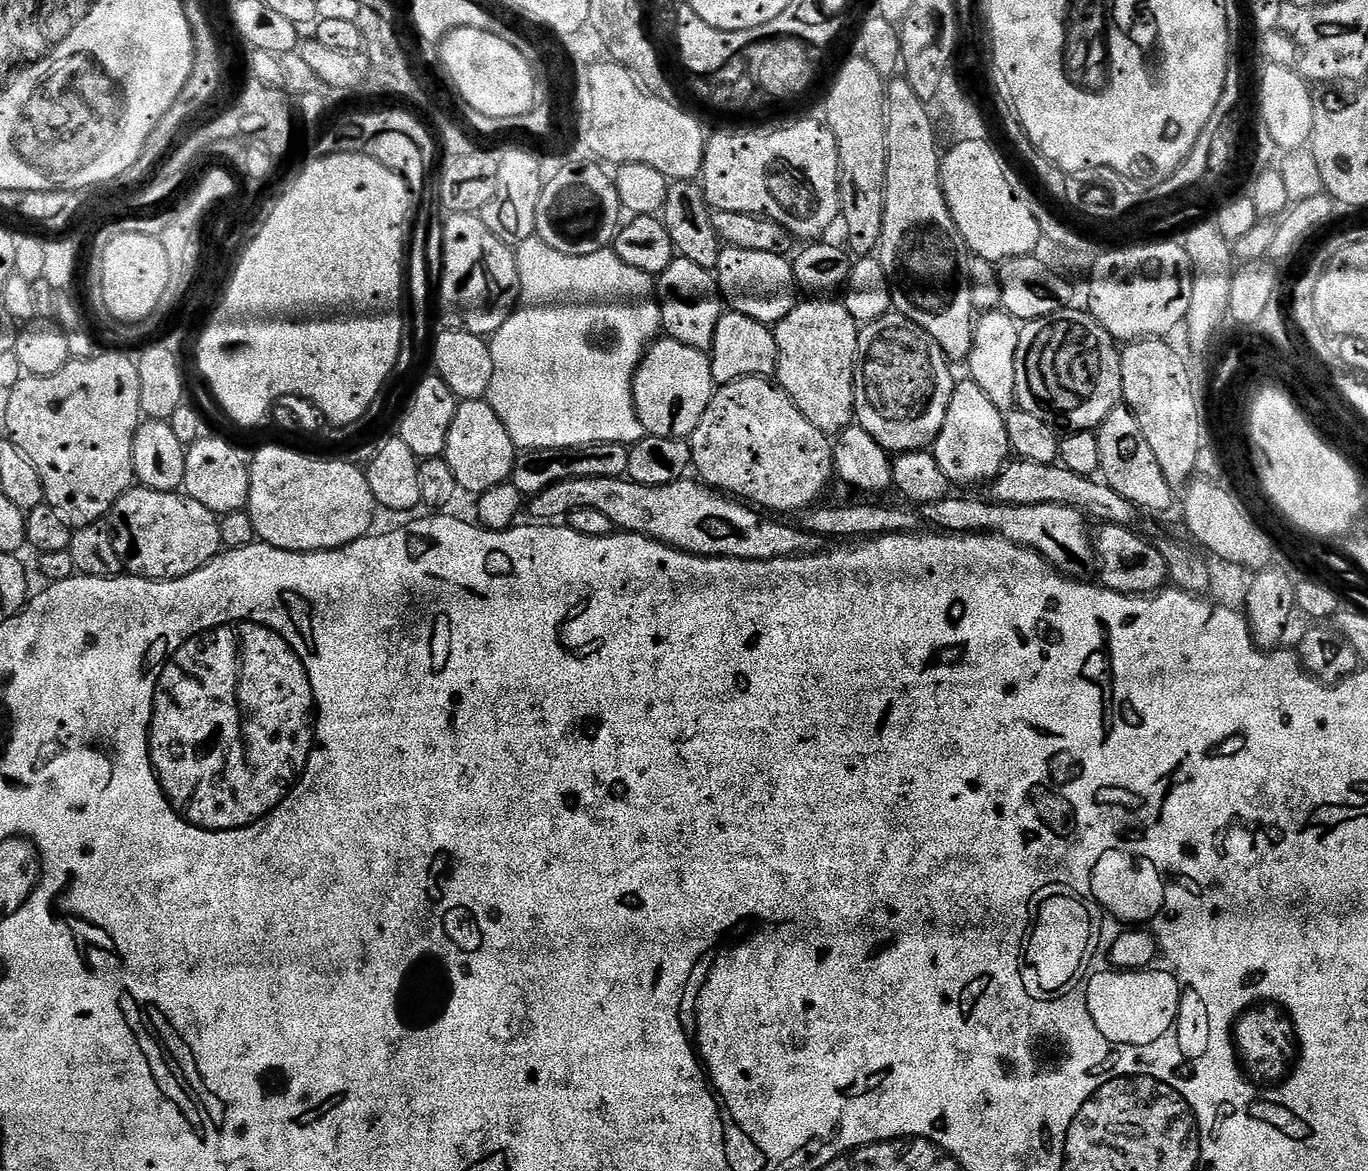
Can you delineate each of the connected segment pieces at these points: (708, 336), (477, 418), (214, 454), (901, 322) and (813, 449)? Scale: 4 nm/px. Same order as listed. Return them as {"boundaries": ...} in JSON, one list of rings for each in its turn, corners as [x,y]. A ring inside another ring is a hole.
{"boundaries":[[[[677,258],[670,262],[670,266],[666,266],[655,285],[656,298],[660,301],[660,323],[667,339],[682,342],[682,346],[711,349],[714,330],[718,330],[720,317],[726,311],[715,275],[695,262]]],[[[462,400],[456,405],[454,422],[450,422],[450,434],[446,434],[446,446],[442,459],[454,470],[457,489],[473,494],[490,490],[499,484],[509,483],[512,467],[516,461],[516,443],[506,434],[502,418],[482,400]]],[[[208,436],[194,441],[186,448],[186,474],[184,475],[183,491],[194,502],[202,502],[206,510],[215,512],[220,522],[220,543],[225,549],[241,548],[257,543],[258,537],[254,530],[254,522],[250,518],[248,507],[248,495],[250,494],[250,474],[248,473],[250,464],[244,456],[228,440],[223,440],[220,436]]],[[[895,310],[863,325],[854,378],[855,423],[890,454],[919,452],[935,445],[958,383],[948,367],[950,361],[938,342]]],[[[743,376],[741,380],[719,385],[713,391],[710,406],[706,406],[706,414],[702,414],[702,422],[698,422],[698,430],[694,430],[690,443],[692,468],[703,483],[721,494],[772,514],[799,514],[813,507],[819,501],[816,499],[827,490],[828,483],[834,480],[833,441],[822,430],[806,422],[779,383],[763,376]]]]}

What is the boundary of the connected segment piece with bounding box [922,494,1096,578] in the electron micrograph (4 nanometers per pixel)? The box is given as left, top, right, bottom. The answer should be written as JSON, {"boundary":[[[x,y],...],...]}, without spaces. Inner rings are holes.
{"boundary":[[[950,494],[944,500],[923,505],[922,520],[925,525],[933,524],[935,531],[940,534],[991,534],[1004,540],[1034,550],[1045,560],[1049,560],[1058,571],[1069,578],[1084,578],[1096,564],[1094,547],[1090,530],[1086,523],[1087,517],[1070,506],[1057,504],[1039,504],[1038,506],[1014,506],[1013,504],[997,504],[984,500],[967,500],[964,496]]]}

